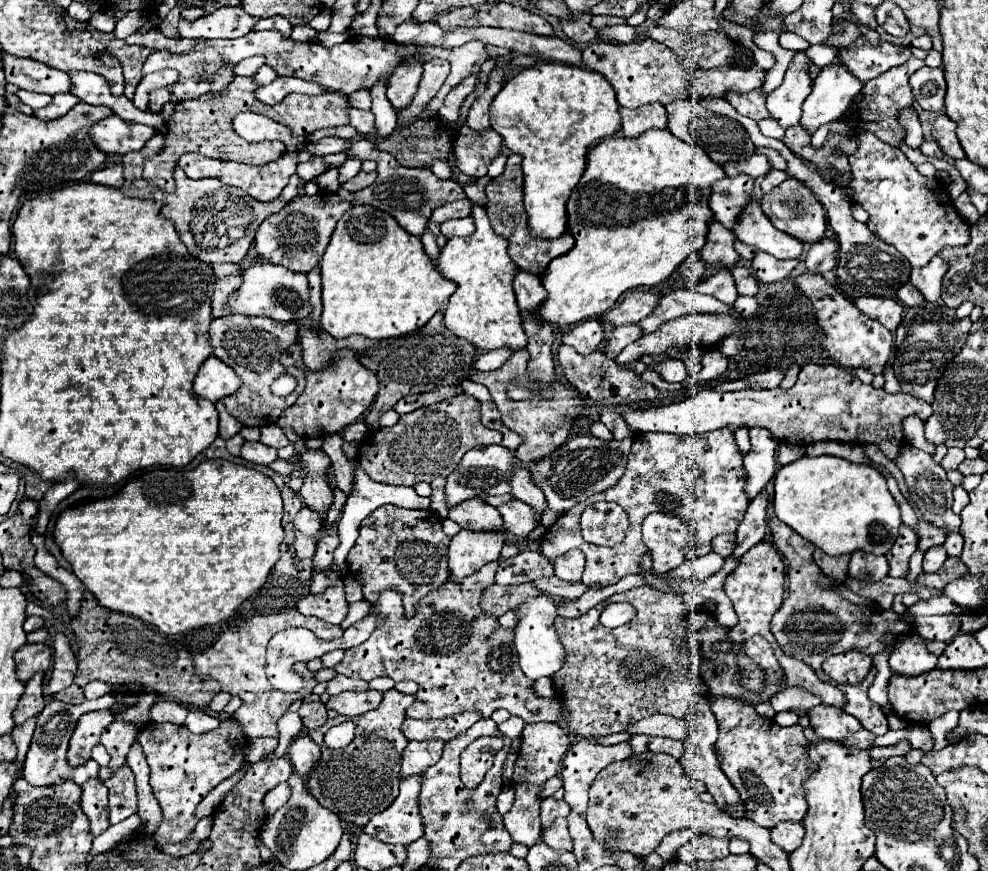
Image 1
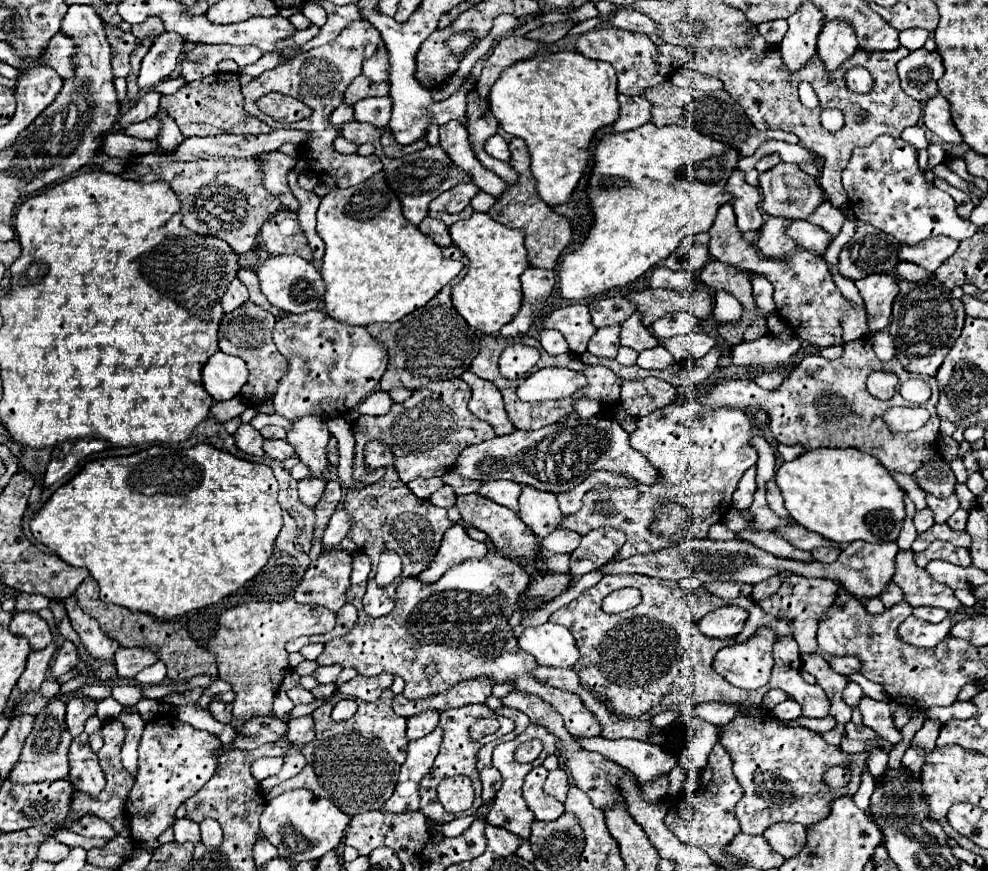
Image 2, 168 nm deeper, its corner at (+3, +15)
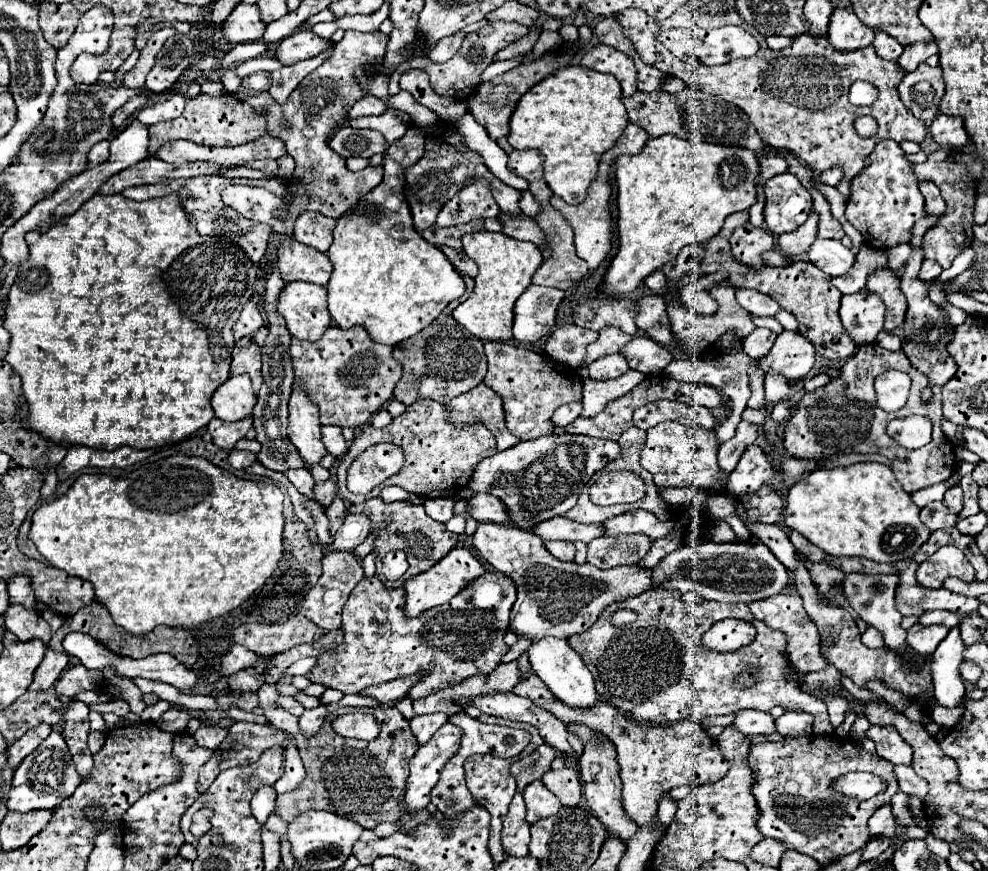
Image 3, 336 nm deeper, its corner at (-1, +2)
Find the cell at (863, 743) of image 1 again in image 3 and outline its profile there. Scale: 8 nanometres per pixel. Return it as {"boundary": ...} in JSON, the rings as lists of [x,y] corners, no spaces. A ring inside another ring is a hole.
{"boundary":[[[829,695],[825,699],[825,705],[829,707],[829,717],[831,717],[831,725],[833,727],[839,727],[845,719],[845,713],[849,709],[849,701],[841,695]]]}

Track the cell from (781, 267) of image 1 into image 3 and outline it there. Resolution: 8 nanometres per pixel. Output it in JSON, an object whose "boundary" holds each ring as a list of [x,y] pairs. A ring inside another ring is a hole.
{"boundary":[[[813,211],[811,217],[799,229],[779,235],[781,253],[787,255],[787,257],[795,257],[795,255],[805,253],[817,237],[817,221],[819,221],[819,215]]]}

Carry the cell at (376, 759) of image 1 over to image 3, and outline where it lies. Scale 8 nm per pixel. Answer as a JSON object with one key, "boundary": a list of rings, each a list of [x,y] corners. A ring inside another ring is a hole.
{"boundary":[[[261,685],[259,689],[259,699],[261,707],[265,709],[265,715],[269,717],[271,725],[281,729],[296,739],[303,765],[305,765],[305,781],[293,789],[291,793],[277,795],[277,813],[285,821],[293,821],[299,813],[307,813],[309,809],[323,809],[337,813],[341,817],[347,817],[351,821],[357,821],[365,829],[375,829],[379,823],[391,821],[397,823],[403,815],[411,815],[411,821],[401,825],[401,831],[415,833],[419,825],[427,823],[431,819],[427,809],[407,809],[403,805],[403,793],[405,793],[405,783],[409,777],[409,761],[419,749],[419,743],[415,741],[415,735],[409,729],[409,723],[403,719],[403,715],[393,707],[393,709],[363,709],[363,707],[339,707],[337,713],[331,711],[327,713],[319,733],[313,737],[305,739],[299,731],[298,718],[291,715],[284,709],[275,707],[273,703],[277,701],[277,691],[275,685]],[[347,711],[369,711],[377,717],[377,723],[381,725],[381,735],[367,743],[359,739],[345,739],[337,735],[331,729],[331,721],[337,715],[343,715]]]}

